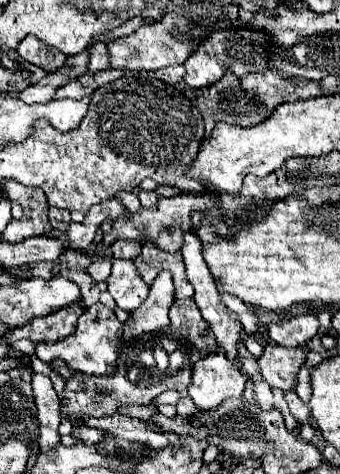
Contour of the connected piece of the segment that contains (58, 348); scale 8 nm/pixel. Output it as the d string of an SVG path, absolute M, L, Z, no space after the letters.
M102 303L90 305L78 319L78 327L72 335L56 341L56 343L36 343L36 355L52 363L56 359L64 359L74 371L86 375L112 375L116 371L116 359L120 353L120 335L122 323L116 319L114 311Z

